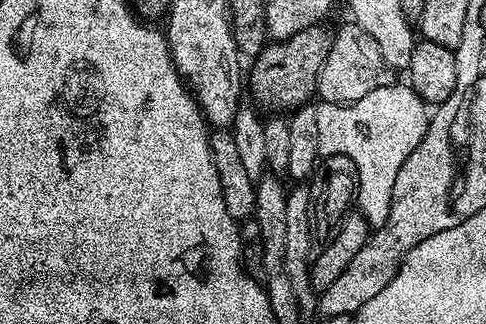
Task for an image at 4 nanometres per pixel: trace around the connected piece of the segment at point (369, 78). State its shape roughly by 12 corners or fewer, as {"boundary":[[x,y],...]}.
{"boundary":[[356,22],[336,29],[316,95],[349,104],[394,83]]}

